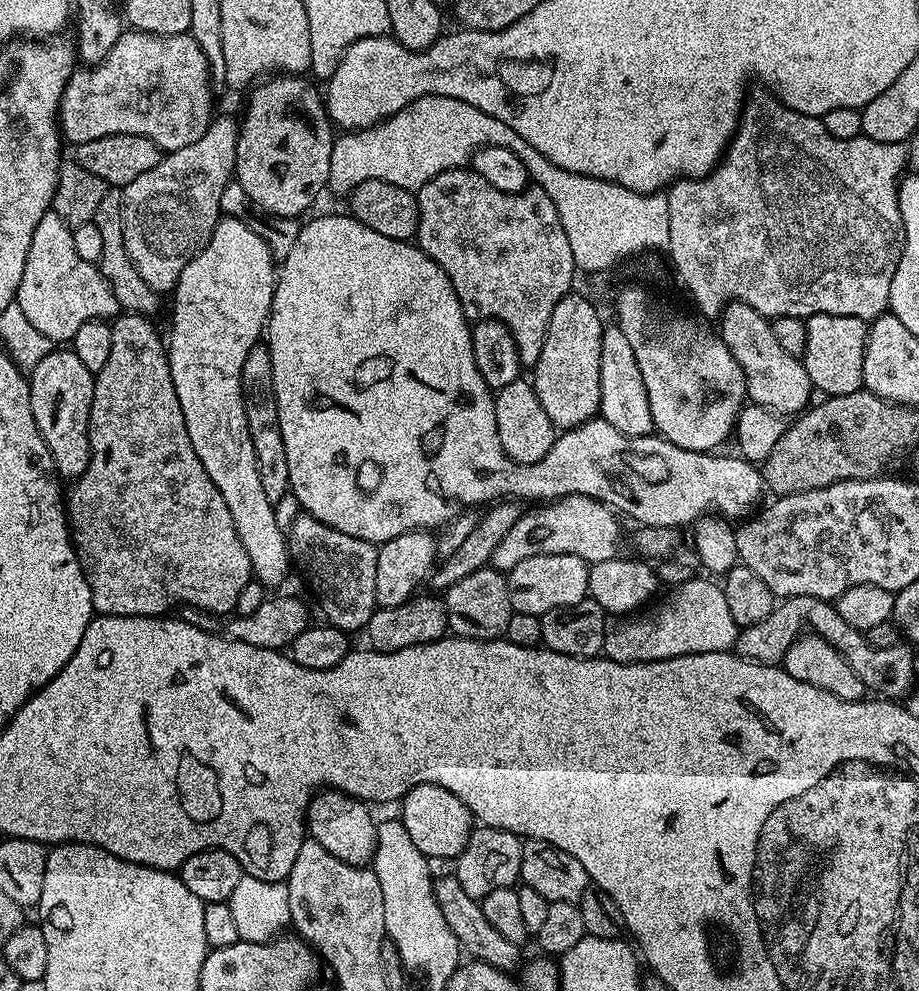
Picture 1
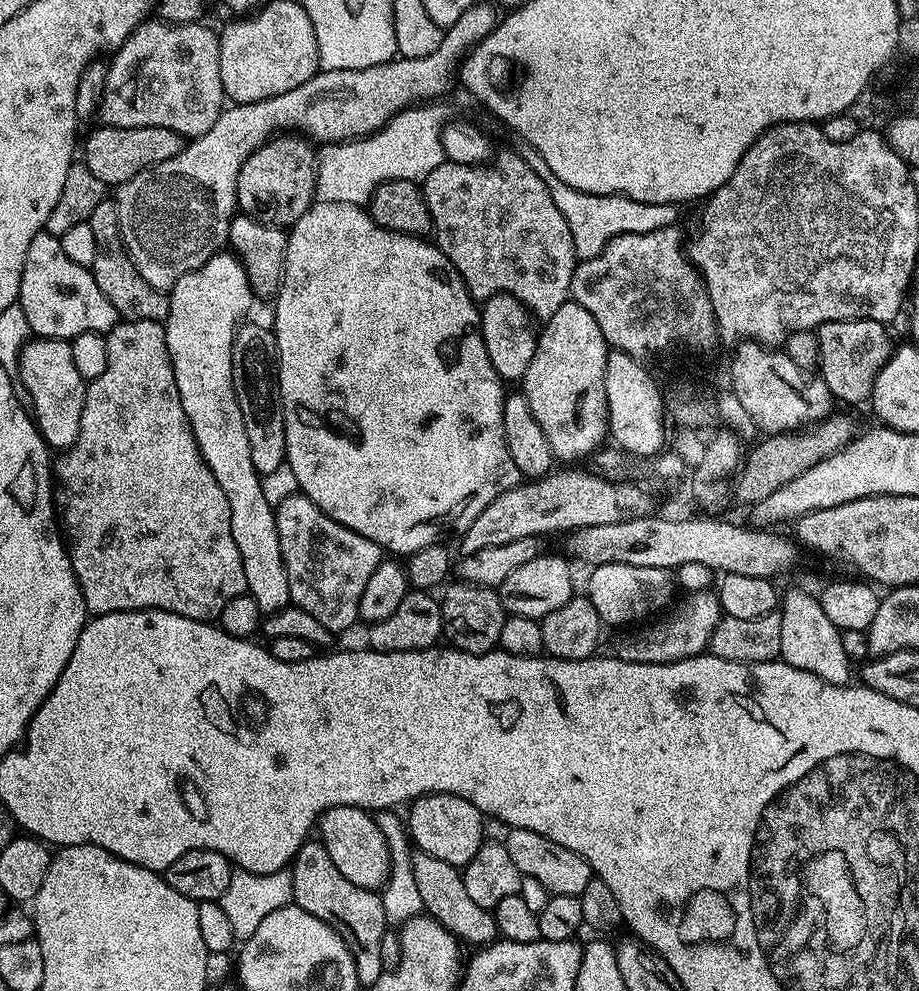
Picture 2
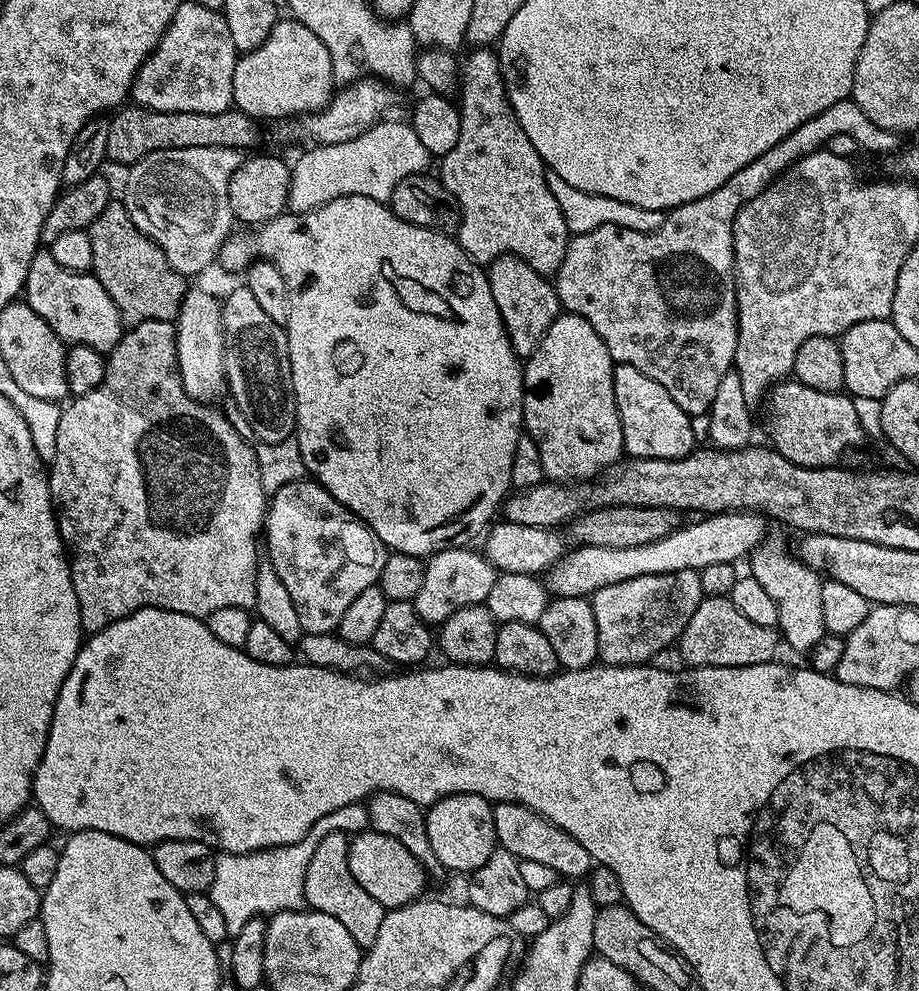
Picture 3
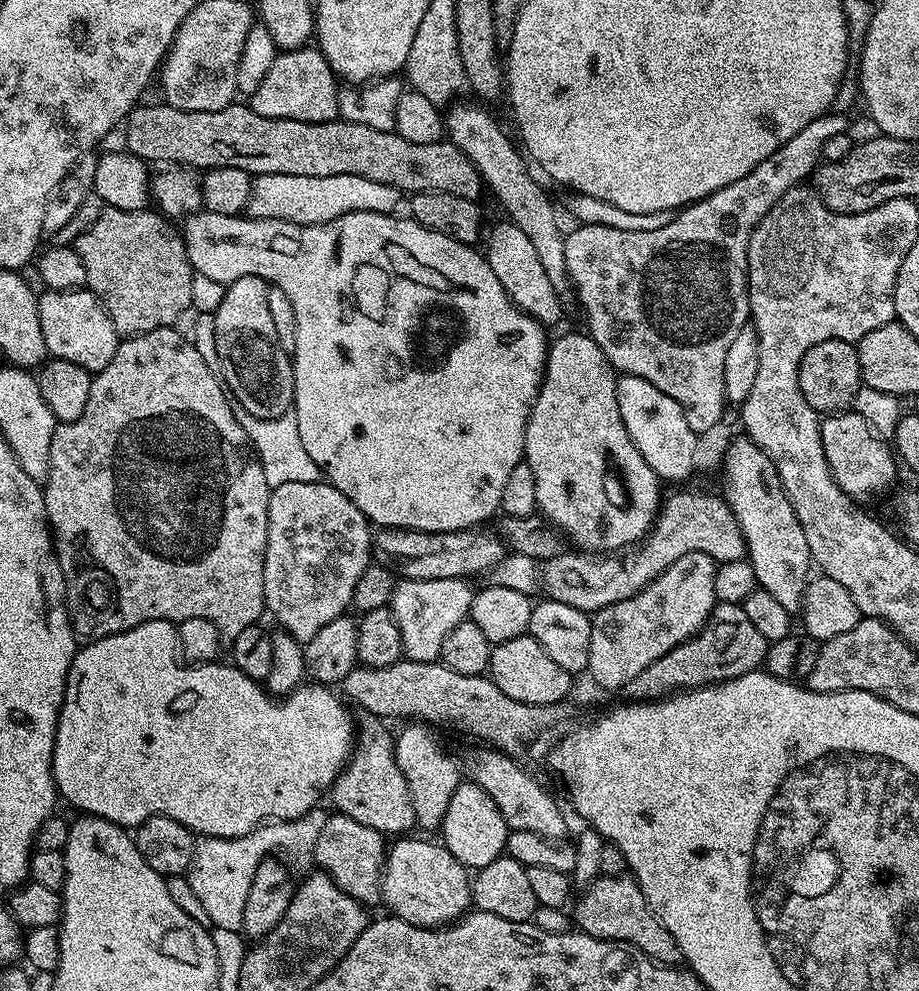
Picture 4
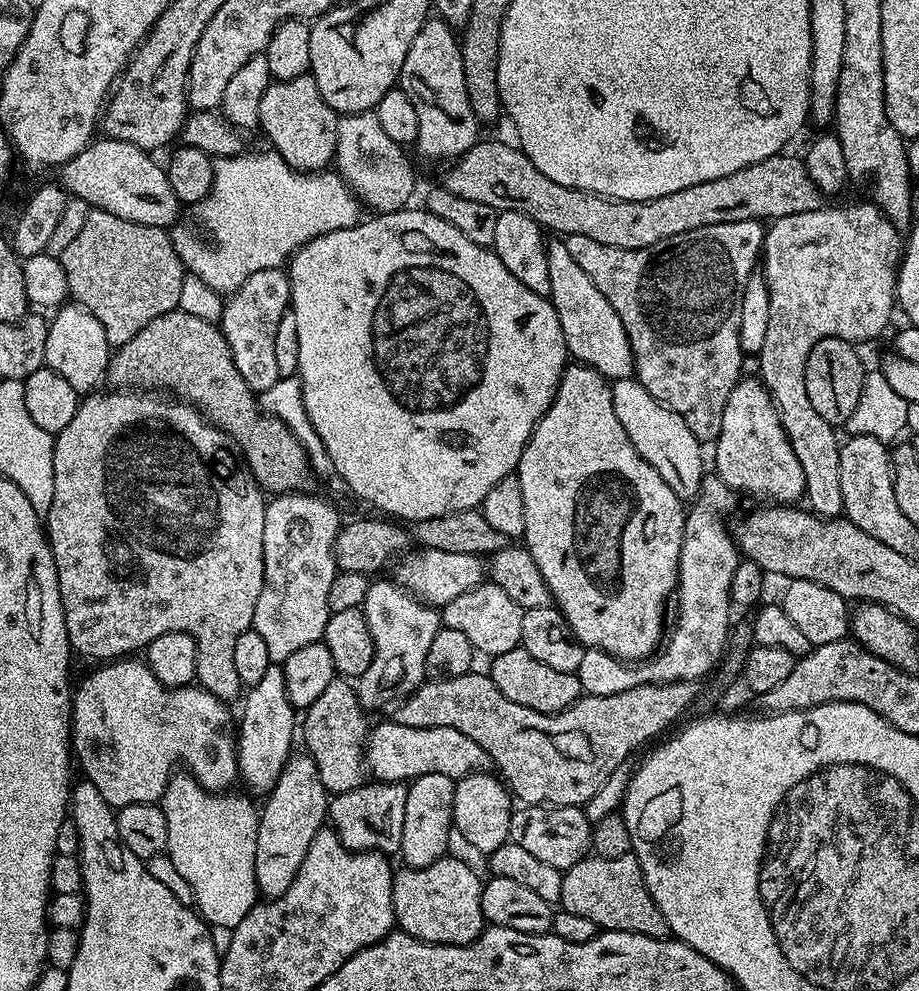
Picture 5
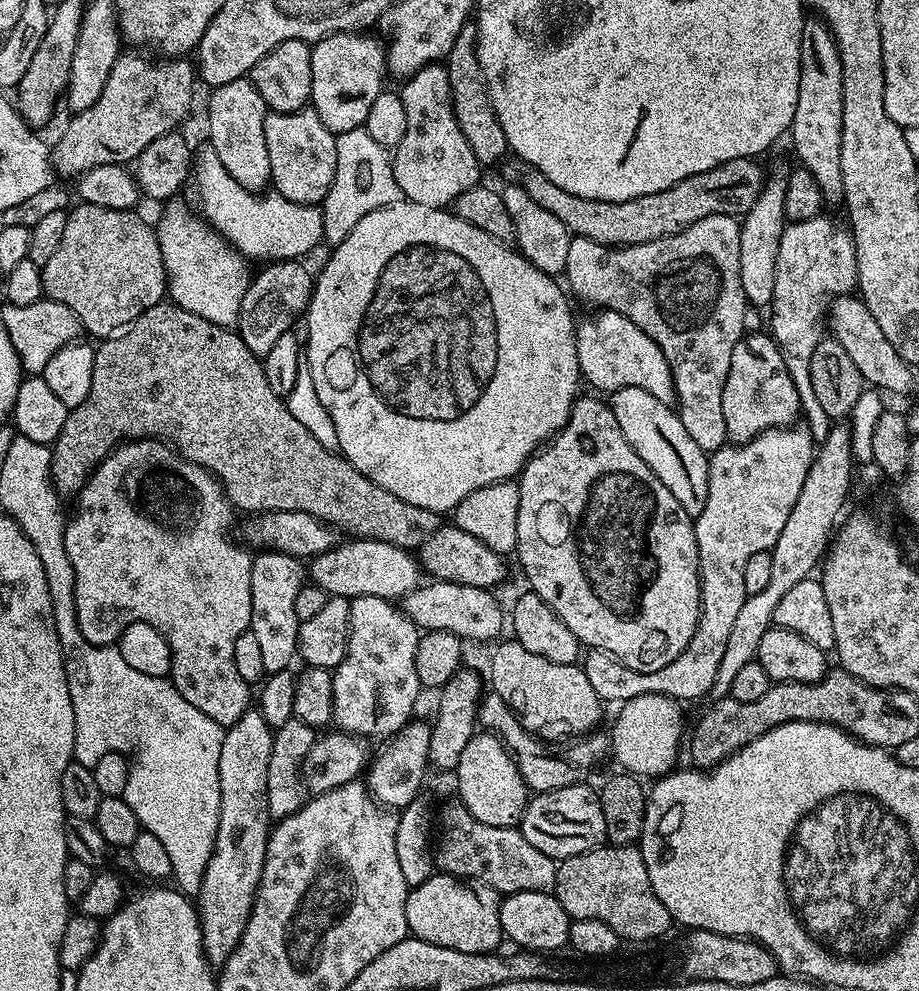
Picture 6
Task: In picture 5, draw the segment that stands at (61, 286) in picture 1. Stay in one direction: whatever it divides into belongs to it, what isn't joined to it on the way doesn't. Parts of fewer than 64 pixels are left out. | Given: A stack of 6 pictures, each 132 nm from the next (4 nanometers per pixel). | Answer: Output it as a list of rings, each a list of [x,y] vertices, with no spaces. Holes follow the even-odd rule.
[[[75,302],[61,307],[53,316],[56,317],[48,320],[44,364],[54,370],[54,374],[62,374],[62,378],[66,378],[70,386],[74,386],[77,394],[91,393],[99,385],[96,383],[105,379],[108,371],[110,345],[106,330],[102,330],[102,322],[98,322],[94,314]]]

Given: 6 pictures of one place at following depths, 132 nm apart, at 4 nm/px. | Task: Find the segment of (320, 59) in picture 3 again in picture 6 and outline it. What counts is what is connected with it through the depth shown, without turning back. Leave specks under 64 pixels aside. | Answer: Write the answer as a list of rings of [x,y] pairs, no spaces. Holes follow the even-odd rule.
[[[309,106],[296,112],[269,111],[264,119],[266,150],[270,154],[271,187],[282,198],[299,204],[323,205],[334,182],[338,150],[336,136]]]

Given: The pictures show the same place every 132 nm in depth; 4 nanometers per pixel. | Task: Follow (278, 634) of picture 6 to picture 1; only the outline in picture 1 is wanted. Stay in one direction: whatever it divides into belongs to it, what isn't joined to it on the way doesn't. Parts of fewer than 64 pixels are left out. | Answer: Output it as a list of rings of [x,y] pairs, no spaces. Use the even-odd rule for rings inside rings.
[[[307,514],[297,516],[286,529],[286,539],[291,563],[312,587],[320,612],[328,619],[325,621],[349,634],[355,634],[359,628],[360,631],[367,629],[378,607],[374,594],[378,575],[377,545],[362,538],[350,538],[350,534],[342,534],[342,530],[334,530]]]

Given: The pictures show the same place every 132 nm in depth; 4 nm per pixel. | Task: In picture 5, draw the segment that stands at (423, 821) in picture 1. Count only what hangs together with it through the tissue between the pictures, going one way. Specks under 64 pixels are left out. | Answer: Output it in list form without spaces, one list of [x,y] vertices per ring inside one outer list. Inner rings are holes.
[[[489,771],[471,772],[455,781],[450,792],[450,815],[455,831],[472,848],[483,854],[491,854],[503,844],[509,843],[510,822],[514,811],[514,797],[503,779]]]

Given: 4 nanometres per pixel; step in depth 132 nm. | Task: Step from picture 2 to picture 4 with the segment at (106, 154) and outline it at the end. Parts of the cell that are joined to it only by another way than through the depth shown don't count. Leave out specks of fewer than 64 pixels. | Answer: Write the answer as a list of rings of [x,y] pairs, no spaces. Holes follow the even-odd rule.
[[[144,102],[133,108],[122,125],[123,132],[123,147],[133,156],[145,162],[164,160],[160,162],[168,166],[182,164],[197,170],[234,166],[238,170],[246,170],[253,177],[262,174],[302,174],[310,178],[326,178],[334,174],[354,174],[358,178],[370,178],[370,182],[382,182],[391,188],[399,188],[404,194],[441,192],[458,194],[458,198],[470,198],[474,201],[481,199],[480,191],[483,193],[486,188],[474,162],[470,162],[470,158],[466,158],[466,154],[447,139],[441,138],[421,144],[406,142],[406,138],[402,138],[394,130],[378,130],[374,126],[350,122],[343,118],[326,122],[266,118],[255,112],[247,103],[233,102],[222,110],[178,110],[163,102]]]

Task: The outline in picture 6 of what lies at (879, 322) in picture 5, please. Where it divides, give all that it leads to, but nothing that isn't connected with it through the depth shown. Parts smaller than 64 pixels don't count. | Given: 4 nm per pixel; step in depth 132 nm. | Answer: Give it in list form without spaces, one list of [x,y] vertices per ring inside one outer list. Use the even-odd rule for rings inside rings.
[[[828,214],[815,216],[806,222],[785,223],[782,242],[778,242],[774,298],[770,305],[770,335],[779,346],[786,370],[794,382],[794,390],[798,390],[800,395],[803,423],[816,442],[825,440],[833,421],[826,410],[822,410],[818,398],[814,398],[814,386],[810,386],[810,358],[820,341],[825,339],[830,302],[838,296],[849,295],[857,287],[856,247],[851,231],[841,224],[835,224]]]

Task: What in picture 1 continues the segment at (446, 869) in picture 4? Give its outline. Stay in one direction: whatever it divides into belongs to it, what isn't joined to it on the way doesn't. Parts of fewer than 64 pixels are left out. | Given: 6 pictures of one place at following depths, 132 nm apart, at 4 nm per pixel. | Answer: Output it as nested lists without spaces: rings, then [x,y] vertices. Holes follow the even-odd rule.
[[[320,790],[308,803],[306,832],[311,839],[330,850],[334,858],[342,858],[347,864],[367,865],[372,860],[378,845],[378,824],[372,821],[373,809],[363,800],[356,800],[345,792]]]

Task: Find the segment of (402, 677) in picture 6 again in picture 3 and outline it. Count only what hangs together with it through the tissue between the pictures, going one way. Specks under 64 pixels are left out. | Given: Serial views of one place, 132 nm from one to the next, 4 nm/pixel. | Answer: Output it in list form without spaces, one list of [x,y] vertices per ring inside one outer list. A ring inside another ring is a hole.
[[[453,546],[427,557],[422,590],[418,590],[414,603],[420,617],[430,626],[443,624],[450,614],[454,614],[454,610],[487,601],[498,573],[495,566],[484,557],[483,551],[476,549],[475,552],[474,549],[472,546]]]

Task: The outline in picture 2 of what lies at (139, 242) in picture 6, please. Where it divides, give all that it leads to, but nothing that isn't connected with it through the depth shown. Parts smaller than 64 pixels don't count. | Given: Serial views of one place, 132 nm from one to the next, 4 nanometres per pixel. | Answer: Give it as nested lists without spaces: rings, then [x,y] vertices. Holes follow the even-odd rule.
[[[105,198],[98,206],[98,210],[94,210],[94,214],[87,224],[94,230],[94,242],[98,242],[98,254],[94,258],[90,271],[98,282],[98,290],[102,290],[102,294],[106,294],[106,298],[110,298],[110,306],[114,306],[117,317],[124,320],[159,320],[161,322],[167,320],[168,296],[161,289],[150,286],[150,282],[146,282],[146,278],[142,278],[142,274],[138,272],[134,262],[124,251],[124,241],[120,239],[115,203],[111,199]]]

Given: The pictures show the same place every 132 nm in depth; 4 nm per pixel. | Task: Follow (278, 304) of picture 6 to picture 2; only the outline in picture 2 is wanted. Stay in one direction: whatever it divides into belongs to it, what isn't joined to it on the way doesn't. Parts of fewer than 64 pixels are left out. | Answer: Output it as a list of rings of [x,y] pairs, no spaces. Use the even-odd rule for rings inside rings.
[[[241,323],[232,343],[232,381],[246,422],[246,438],[250,438],[250,458],[257,472],[276,470],[286,462],[286,430],[284,407],[280,397],[280,359],[276,334],[264,324]]]

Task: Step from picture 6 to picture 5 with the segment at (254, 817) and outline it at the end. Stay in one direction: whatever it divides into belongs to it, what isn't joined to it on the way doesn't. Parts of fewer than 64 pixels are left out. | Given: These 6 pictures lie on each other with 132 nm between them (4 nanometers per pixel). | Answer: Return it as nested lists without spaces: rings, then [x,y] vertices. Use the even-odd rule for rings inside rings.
[[[283,667],[268,668],[262,682],[251,685],[247,692],[240,716],[238,712],[236,771],[241,785],[244,783],[254,795],[264,798],[278,782],[284,763],[293,755],[292,739],[298,736],[298,712],[286,694]]]

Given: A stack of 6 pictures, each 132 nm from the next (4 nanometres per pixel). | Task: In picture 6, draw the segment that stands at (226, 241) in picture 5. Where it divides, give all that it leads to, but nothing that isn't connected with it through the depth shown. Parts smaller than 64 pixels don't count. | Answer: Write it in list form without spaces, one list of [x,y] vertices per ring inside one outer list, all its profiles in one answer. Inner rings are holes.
[[[201,143],[201,148],[197,147],[194,152],[194,176],[197,177],[196,188],[200,191],[200,204],[204,207],[203,215],[206,217],[207,223],[211,224],[241,256],[247,258],[249,261],[255,262],[275,262],[277,260],[300,260],[304,258],[307,252],[315,250],[319,244],[322,244],[324,240],[324,213],[315,204],[299,204],[298,202],[290,202],[290,198],[282,198],[274,190],[265,191],[263,194],[258,192],[251,192],[246,190],[246,186],[240,186],[238,182],[234,182],[234,178],[230,178],[230,170],[226,170],[226,166],[222,166],[221,160],[218,158],[218,154],[214,154],[214,146],[210,143]]]

